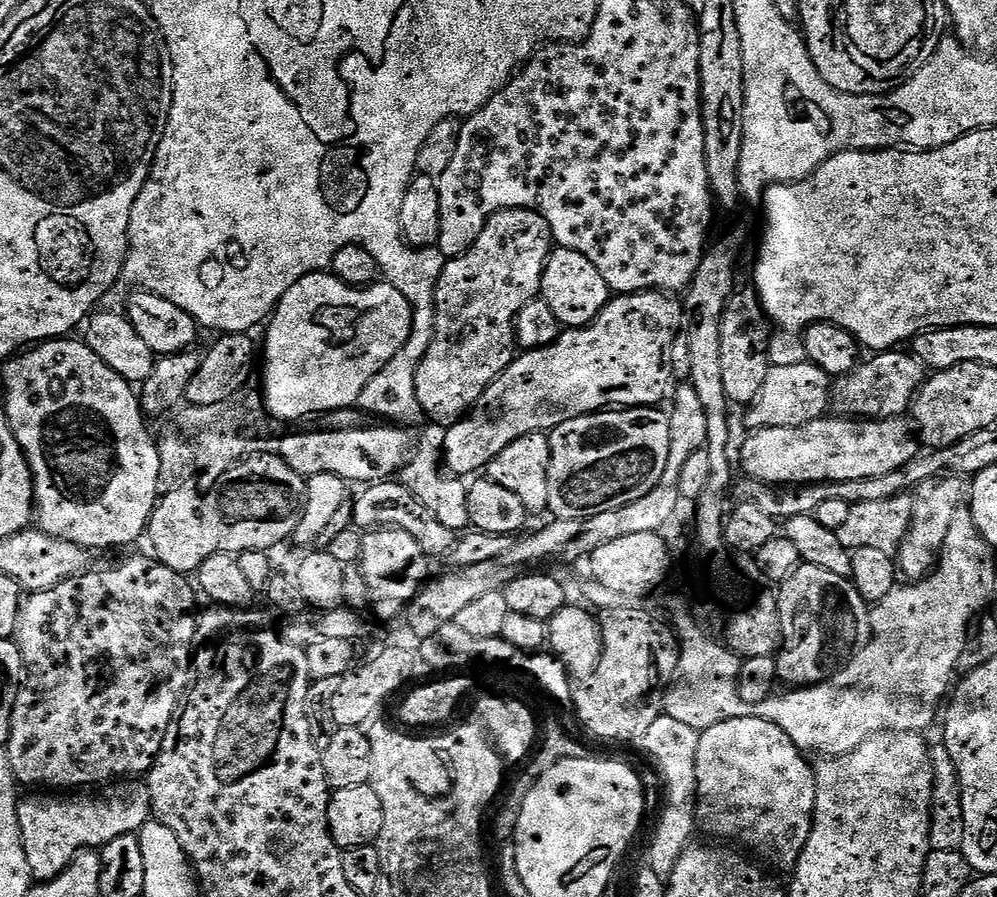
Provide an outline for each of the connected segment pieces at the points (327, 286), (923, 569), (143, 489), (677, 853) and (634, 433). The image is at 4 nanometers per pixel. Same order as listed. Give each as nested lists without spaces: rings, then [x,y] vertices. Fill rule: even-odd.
[[[331,271],[311,272],[303,276],[298,282],[294,282],[294,286],[290,286],[290,290],[286,290],[286,294],[277,302],[276,309],[273,310],[267,321],[267,328],[268,333],[264,336],[264,344],[262,340],[262,368],[264,364],[262,399],[264,407],[268,415],[276,422],[280,422],[280,420],[304,420],[307,416],[318,415],[319,412],[331,414],[351,409],[359,401],[362,390],[366,390],[370,378],[374,378],[374,374],[378,374],[378,370],[382,370],[386,366],[386,362],[390,362],[390,358],[394,358],[394,354],[398,354],[398,350],[402,350],[402,346],[406,346],[412,330],[412,307],[410,302],[406,298],[402,298],[402,294],[398,294],[398,290],[394,290],[394,286],[387,282],[373,282],[363,288],[355,288],[339,280],[332,275]]]
[[[954,474],[936,476],[922,482],[913,495],[912,520],[909,532],[900,545],[898,568],[909,581],[923,580],[937,565],[943,547],[948,542],[951,521],[958,507],[965,503],[965,481]]]
[[[57,338],[37,343],[35,346],[29,347],[23,354],[9,359],[3,368],[4,400],[2,400],[2,407],[6,410],[10,430],[14,434],[14,438],[18,438],[18,446],[24,451],[24,456],[28,459],[28,465],[32,471],[32,489],[36,495],[34,520],[39,531],[50,534],[54,538],[62,538],[66,542],[74,542],[89,550],[120,548],[123,544],[134,543],[139,536],[141,539],[145,535],[148,519],[156,509],[161,486],[157,441],[148,433],[149,421],[140,408],[137,389],[133,385],[127,384],[118,374],[114,374],[114,370],[110,370],[110,366],[106,366],[106,362],[102,362],[102,358],[98,358],[98,354],[94,354],[94,350],[90,350],[90,346],[80,338]]]
[[[662,714],[651,724],[642,741],[642,747],[648,751],[649,758],[660,771],[665,796],[664,813],[656,824],[656,833],[653,834],[652,845],[648,848],[647,863],[654,870],[654,874],[665,878],[671,876],[676,863],[693,843],[692,831],[697,831],[698,828],[695,760],[698,758],[699,738],[700,733],[695,728]]]
[[[645,406],[592,412],[589,416],[579,416],[553,428],[548,436],[550,442],[548,512],[558,520],[581,520],[606,514],[606,510],[630,506],[630,502],[638,502],[638,498],[646,498],[646,494],[650,494],[650,490],[654,490],[654,486],[662,482],[662,474],[670,458],[669,413],[659,412],[660,410],[656,406]]]

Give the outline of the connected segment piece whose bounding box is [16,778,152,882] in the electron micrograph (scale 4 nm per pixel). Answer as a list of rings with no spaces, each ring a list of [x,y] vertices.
[[[139,779],[112,782],[97,792],[100,792],[97,796],[68,794],[65,800],[60,794],[28,794],[17,803],[22,846],[26,850],[26,862],[30,862],[33,881],[53,880],[81,852],[99,850],[114,842],[114,838],[139,833],[140,827],[152,816],[148,785]]]

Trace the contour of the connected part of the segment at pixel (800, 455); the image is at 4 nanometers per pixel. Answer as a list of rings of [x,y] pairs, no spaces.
[[[825,418],[793,428],[759,428],[751,433],[752,437],[744,444],[738,460],[744,463],[744,472],[753,481],[773,486],[793,484],[833,484],[850,482],[858,478],[878,478],[890,474],[912,460],[917,459],[917,437],[907,419],[894,420],[857,420],[855,418]]]

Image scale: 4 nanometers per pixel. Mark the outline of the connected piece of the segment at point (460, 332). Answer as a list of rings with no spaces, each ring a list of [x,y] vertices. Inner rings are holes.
[[[508,208],[504,212],[494,214],[486,222],[482,234],[471,244],[462,256],[451,257],[445,263],[442,274],[438,278],[436,287],[436,333],[434,342],[430,342],[430,350],[426,350],[426,358],[422,358],[422,366],[418,366],[418,378],[414,378],[414,386],[418,390],[418,402],[422,406],[425,417],[429,421],[433,420],[436,424],[441,424],[441,429],[447,430],[453,424],[463,420],[465,416],[471,413],[472,409],[481,403],[484,391],[497,380],[497,378],[509,368],[518,355],[518,345],[516,342],[516,319],[523,308],[532,300],[540,296],[540,287],[542,286],[542,274],[544,267],[548,264],[548,257],[551,256],[554,247],[552,231],[542,218],[542,214],[531,212],[525,208]]]

